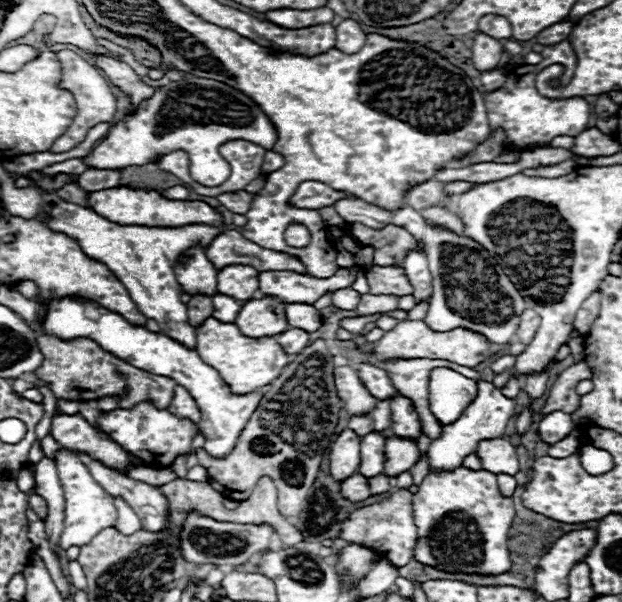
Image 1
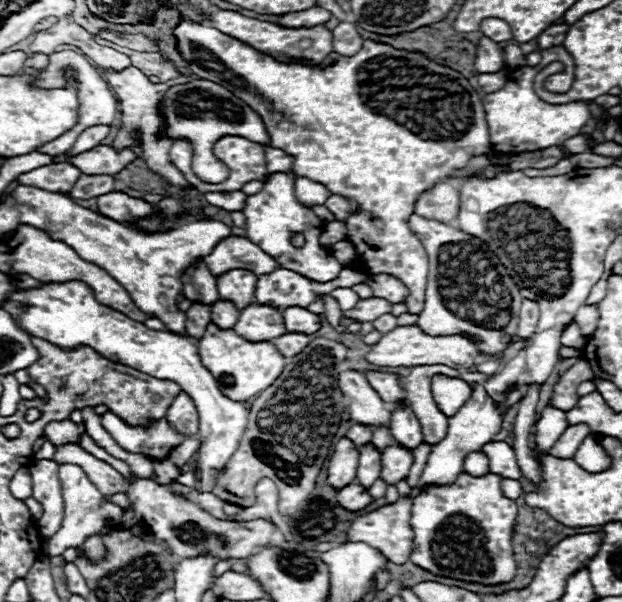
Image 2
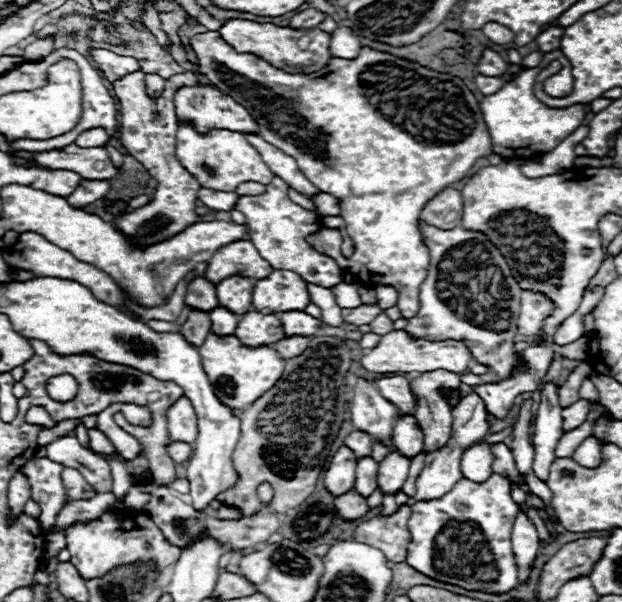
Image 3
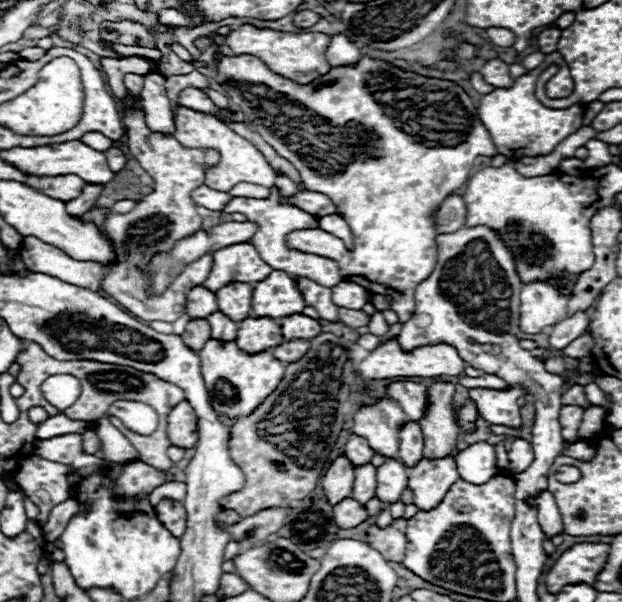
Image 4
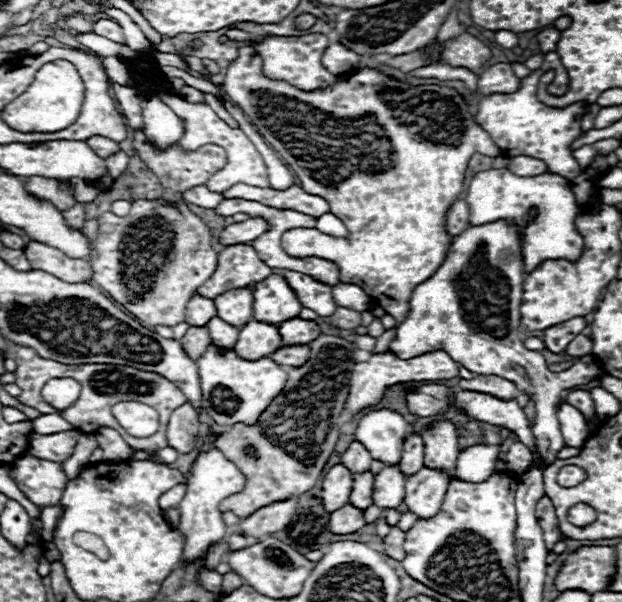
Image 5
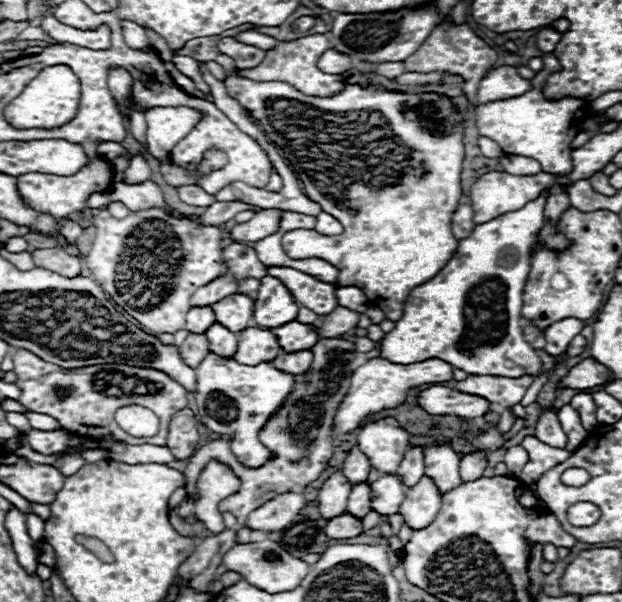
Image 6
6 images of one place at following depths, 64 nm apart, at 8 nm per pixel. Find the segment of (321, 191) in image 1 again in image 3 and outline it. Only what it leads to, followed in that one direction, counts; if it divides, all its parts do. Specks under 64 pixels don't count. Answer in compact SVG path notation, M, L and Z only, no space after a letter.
M246 134L246 140L260 150L260 154L262 154L264 162L270 166L270 170L276 172L276 176L280 176L282 180L286 180L296 192L304 194L306 198L312 198L312 196L320 194L320 190L298 170L296 162L294 162L288 154L284 154L284 152L280 152L278 148L270 146L270 144L268 144L266 140L262 140L260 136Z

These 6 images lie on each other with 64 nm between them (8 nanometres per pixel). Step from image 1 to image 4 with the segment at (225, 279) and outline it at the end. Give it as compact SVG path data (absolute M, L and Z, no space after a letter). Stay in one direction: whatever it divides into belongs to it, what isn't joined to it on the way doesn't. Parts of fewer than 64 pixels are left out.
M230 282L218 290L216 302L218 310L240 322L252 314L252 286L248 282Z

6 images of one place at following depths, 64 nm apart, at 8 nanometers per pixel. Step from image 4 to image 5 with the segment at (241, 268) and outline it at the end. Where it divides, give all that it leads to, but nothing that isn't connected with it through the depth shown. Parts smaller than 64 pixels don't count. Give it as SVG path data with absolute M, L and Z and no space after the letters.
M232 244L218 252L218 270L214 270L210 280L198 288L198 294L214 300L226 290L260 282L270 274L272 268L268 268L258 258L256 250L250 244Z

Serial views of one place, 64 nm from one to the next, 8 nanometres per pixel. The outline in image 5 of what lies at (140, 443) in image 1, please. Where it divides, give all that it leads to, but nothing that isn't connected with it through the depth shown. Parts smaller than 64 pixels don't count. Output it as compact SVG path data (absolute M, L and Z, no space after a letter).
M102 426L98 432L98 444L103 450L103 461L108 463L120 463L130 458L130 454L134 452L124 440L122 436L108 426Z

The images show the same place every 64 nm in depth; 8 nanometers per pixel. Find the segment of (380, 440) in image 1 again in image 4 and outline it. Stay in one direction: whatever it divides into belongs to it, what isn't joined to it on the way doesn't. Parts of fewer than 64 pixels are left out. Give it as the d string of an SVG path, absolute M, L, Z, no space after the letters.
M372 464L356 466L354 478L356 478L356 482L354 482L352 496L354 496L360 504L366 504L366 502L376 494L376 468L374 468Z

